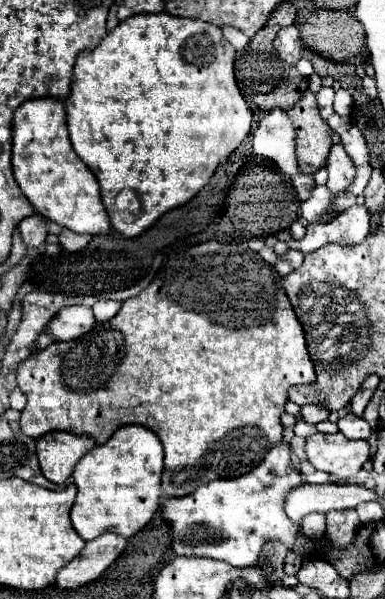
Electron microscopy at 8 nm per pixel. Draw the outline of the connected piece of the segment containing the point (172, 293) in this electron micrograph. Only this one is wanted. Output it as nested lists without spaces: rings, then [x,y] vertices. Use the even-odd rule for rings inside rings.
[[[207,241],[207,243],[195,245],[193,249],[185,249],[185,253],[179,253],[175,259],[165,261],[165,265],[157,271],[149,287],[145,287],[137,297],[123,301],[119,313],[113,319],[99,321],[89,333],[85,333],[79,339],[51,343],[49,347],[21,361],[17,367],[17,385],[27,397],[27,405],[21,415],[21,431],[25,435],[39,439],[41,435],[51,431],[67,431],[75,435],[89,435],[95,439],[97,445],[103,445],[121,425],[125,423],[143,425],[155,431],[165,447],[165,469],[163,469],[161,489],[169,497],[185,497],[187,493],[193,493],[197,487],[207,485],[215,479],[239,477],[255,469],[263,461],[265,453],[269,453],[269,449],[283,439],[281,413],[287,403],[289,387],[297,383],[313,383],[313,381],[315,381],[315,369],[307,353],[305,333],[287,299],[287,293],[281,287],[281,275],[277,273],[277,269],[271,263],[263,261],[261,255],[251,249],[221,245],[219,241]]]

